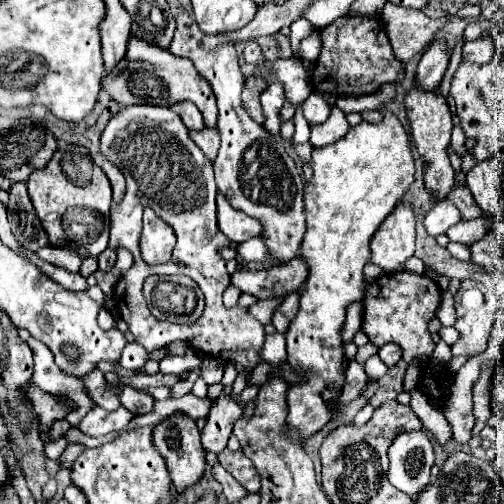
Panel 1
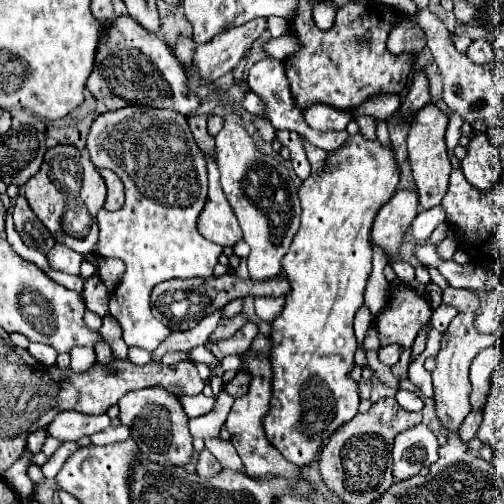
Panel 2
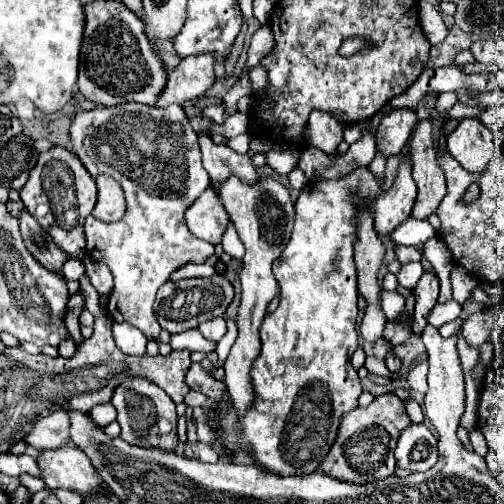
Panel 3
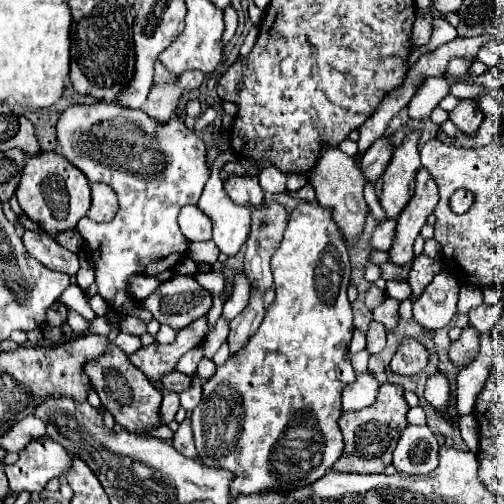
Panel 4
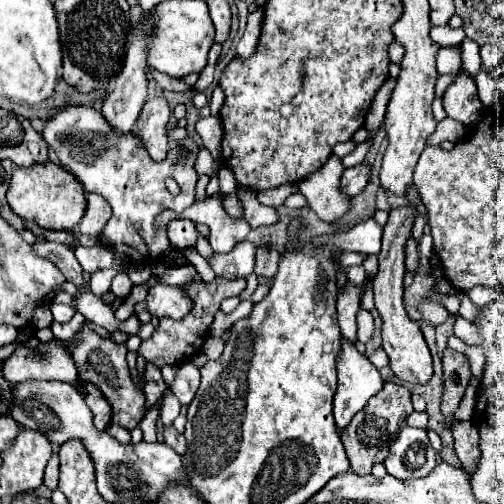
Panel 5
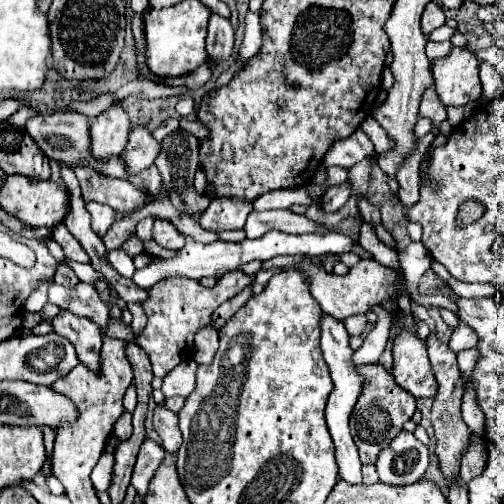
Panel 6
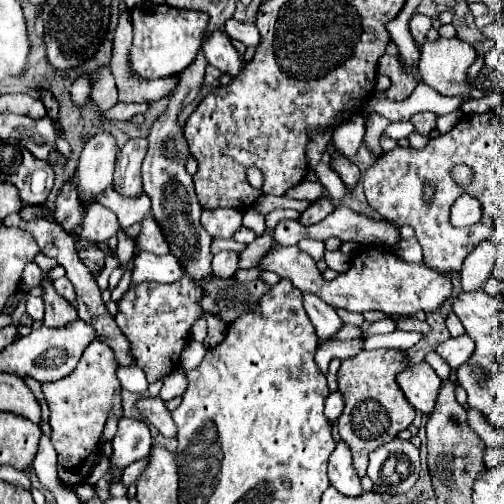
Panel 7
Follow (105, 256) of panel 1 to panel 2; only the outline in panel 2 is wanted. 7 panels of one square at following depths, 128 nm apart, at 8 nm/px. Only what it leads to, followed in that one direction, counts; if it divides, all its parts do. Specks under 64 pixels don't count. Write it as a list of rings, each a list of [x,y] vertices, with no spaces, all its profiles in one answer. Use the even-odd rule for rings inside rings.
[[[94,274],[92,278],[88,278],[84,282],[84,290],[82,290],[82,298],[86,304],[86,310],[98,314],[98,316],[106,316],[108,314],[108,300],[110,300],[110,292],[104,288],[104,284],[100,282],[98,274]]]

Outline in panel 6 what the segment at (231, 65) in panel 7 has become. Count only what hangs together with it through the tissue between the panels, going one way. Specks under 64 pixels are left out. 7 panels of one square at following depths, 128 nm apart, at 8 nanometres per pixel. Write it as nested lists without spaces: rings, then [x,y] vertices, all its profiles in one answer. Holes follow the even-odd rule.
[[[218,14],[210,16],[208,36],[206,36],[206,50],[208,50],[208,58],[214,64],[222,64],[222,62],[232,60],[234,28],[226,18],[222,18]]]

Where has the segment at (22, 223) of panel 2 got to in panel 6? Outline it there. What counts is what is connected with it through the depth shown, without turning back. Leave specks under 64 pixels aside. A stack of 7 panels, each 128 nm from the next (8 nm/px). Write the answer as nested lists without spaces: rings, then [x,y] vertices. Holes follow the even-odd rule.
[[[60,264],[58,270],[56,270],[56,276],[54,276],[54,282],[56,282],[56,284],[62,284],[62,286],[76,286],[80,280],[78,280],[78,276],[74,274],[72,268],[68,268],[66,264]]]

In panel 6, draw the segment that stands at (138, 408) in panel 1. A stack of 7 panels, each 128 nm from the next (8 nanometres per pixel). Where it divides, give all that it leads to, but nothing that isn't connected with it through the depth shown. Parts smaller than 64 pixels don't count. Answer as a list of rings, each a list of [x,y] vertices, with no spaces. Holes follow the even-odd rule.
[[[62,310],[58,316],[54,316],[52,326],[56,334],[66,336],[74,344],[78,360],[90,370],[98,372],[100,346],[102,346],[100,328],[88,318],[74,316],[70,310]],[[124,412],[124,414],[118,418],[118,422],[114,424],[114,436],[116,436],[120,442],[124,442],[124,440],[128,440],[130,434],[132,434],[132,416],[130,416],[128,412]]]

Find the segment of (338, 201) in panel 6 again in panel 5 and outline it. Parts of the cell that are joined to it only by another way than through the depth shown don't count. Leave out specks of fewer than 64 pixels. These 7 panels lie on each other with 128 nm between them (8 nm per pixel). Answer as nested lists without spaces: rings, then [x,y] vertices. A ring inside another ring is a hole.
[[[358,164],[354,168],[344,170],[344,176],[340,180],[340,188],[344,188],[344,192],[348,192],[348,196],[356,196],[364,190],[366,182],[370,178],[370,166],[366,164]]]

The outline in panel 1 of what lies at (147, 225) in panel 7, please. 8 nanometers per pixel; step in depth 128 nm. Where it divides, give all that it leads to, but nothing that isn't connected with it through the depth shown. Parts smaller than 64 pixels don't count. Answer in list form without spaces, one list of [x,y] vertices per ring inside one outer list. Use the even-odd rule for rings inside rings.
[[[204,128],[202,132],[192,132],[190,130],[190,136],[192,140],[196,142],[196,146],[208,156],[210,162],[216,160],[216,154],[218,154],[218,144],[220,144],[220,136],[218,136],[218,128]],[[220,192],[216,196],[216,218],[218,218],[220,232],[224,232],[224,236],[230,242],[240,244],[240,242],[250,240],[250,238],[254,238],[254,236],[260,234],[258,220],[246,216],[240,210],[234,210],[230,206],[230,202]]]

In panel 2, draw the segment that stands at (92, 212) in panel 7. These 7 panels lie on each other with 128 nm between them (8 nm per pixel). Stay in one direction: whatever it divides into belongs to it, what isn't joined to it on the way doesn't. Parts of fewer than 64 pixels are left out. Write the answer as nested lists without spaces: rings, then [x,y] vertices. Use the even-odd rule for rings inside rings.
[[[104,168],[98,170],[98,172],[100,172],[100,176],[104,178],[106,188],[108,188],[106,202],[104,202],[104,210],[110,210],[110,212],[120,210],[122,204],[124,204],[124,186],[120,184],[120,178],[118,178],[114,172],[104,170]]]

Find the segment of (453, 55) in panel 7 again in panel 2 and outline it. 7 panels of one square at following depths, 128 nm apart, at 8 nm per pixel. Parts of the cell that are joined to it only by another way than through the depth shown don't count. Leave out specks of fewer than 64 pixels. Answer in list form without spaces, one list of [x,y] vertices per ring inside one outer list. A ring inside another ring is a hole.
[[[478,132],[470,136],[466,146],[466,156],[460,162],[466,180],[482,190],[490,190],[502,174],[500,152],[494,144],[488,144],[488,132]]]

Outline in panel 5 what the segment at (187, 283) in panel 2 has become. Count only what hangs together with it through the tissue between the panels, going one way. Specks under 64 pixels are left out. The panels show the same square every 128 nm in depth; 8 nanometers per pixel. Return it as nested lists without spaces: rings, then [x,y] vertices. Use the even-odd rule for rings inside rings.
[[[150,286],[148,288],[148,300],[152,300],[152,310],[156,312],[160,306],[160,314],[156,316],[170,316],[170,318],[184,318],[192,306],[190,298],[184,294],[180,286]]]

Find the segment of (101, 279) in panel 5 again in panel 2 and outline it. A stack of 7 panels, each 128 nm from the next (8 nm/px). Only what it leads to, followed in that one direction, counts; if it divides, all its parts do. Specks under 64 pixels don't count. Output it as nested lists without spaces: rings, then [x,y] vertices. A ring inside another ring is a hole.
[[[126,106],[122,110],[114,110],[114,112],[104,112],[104,114],[98,114],[96,120],[92,122],[90,126],[90,132],[88,132],[88,138],[86,138],[86,150],[90,154],[90,160],[96,168],[108,168],[112,170],[114,174],[118,174],[118,178],[124,182],[125,189],[125,203],[118,212],[109,212],[102,208],[95,219],[98,224],[98,242],[96,242],[96,248],[92,250],[94,254],[98,256],[114,256],[114,258],[120,258],[124,264],[126,264],[126,272],[120,280],[120,284],[116,286],[116,290],[112,292],[110,296],[110,314],[120,322],[122,330],[124,330],[124,342],[128,346],[140,346],[140,348],[146,348],[150,352],[154,352],[158,348],[158,344],[172,332],[170,328],[166,328],[162,322],[158,322],[154,316],[152,316],[152,310],[150,310],[150,294],[152,294],[152,288],[158,284],[158,282],[164,282],[164,280],[170,280],[174,276],[180,276],[180,278],[208,278],[212,276],[212,268],[216,266],[218,262],[218,256],[222,254],[222,246],[202,238],[196,230],[196,218],[206,202],[206,192],[208,192],[208,180],[206,180],[206,158],[204,154],[200,152],[198,144],[194,142],[194,136],[192,136],[192,130],[188,128],[188,122],[186,122],[186,116],[182,116],[180,112],[176,110],[158,110],[158,108],[148,108],[148,106]]]

